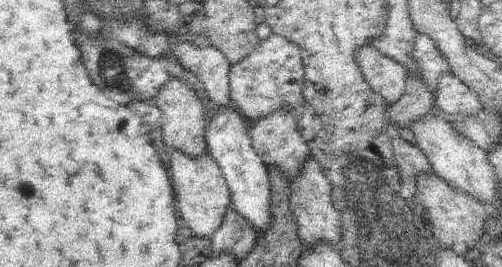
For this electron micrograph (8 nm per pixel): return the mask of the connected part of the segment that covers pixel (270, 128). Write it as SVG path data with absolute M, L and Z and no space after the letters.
M284 105L275 113L250 124L250 136L255 153L261 158L261 161L267 165L274 165L284 177L292 179L304 168L306 159L312 155L310 147L301 135L300 128L297 125L297 118L292 111Z

